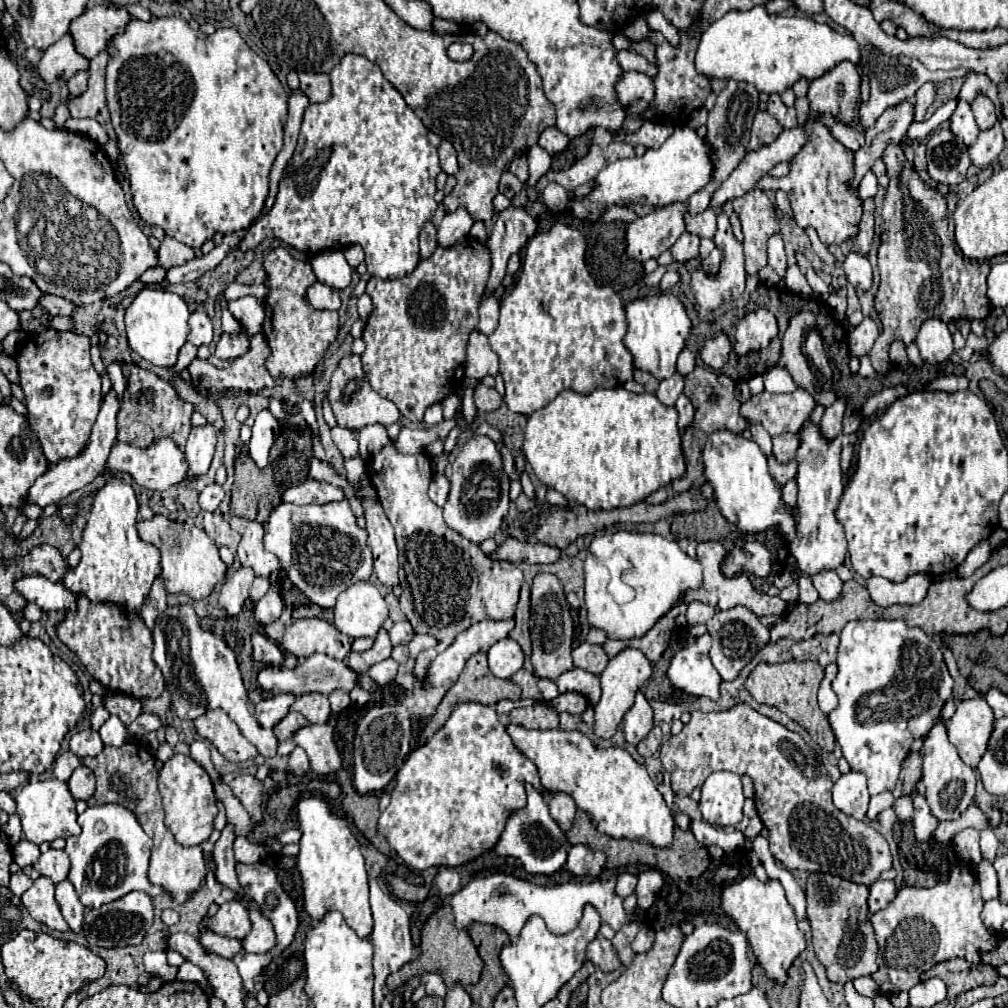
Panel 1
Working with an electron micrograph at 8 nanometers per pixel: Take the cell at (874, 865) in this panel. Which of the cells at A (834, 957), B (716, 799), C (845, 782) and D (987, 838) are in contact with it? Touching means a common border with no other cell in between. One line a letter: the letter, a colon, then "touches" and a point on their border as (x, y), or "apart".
A: touches (840, 877)
B: touches (719, 770)
C: touches (841, 810)
D: apart

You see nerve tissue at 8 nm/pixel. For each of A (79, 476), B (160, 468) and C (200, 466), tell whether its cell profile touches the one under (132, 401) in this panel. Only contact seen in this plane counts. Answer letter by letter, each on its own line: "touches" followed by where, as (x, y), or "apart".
A: touches (115, 421)
B: touches (152, 442)
C: touches (187, 437)

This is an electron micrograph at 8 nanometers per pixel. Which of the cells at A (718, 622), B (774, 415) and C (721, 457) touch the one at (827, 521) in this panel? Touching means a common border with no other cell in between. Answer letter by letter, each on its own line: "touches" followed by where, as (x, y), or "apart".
A: apart
B: touches (803, 424)
C: touches (795, 527)

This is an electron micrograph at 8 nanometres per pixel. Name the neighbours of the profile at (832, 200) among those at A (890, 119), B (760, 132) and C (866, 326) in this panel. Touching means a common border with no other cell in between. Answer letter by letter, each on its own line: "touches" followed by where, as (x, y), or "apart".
A: touches (852, 173)
B: apart
C: apart

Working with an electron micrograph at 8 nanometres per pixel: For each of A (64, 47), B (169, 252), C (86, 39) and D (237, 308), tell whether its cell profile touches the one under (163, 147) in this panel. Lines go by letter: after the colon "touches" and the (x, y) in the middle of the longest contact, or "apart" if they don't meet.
A: apart
B: touches (180, 241)
C: touches (117, 33)
D: apart

